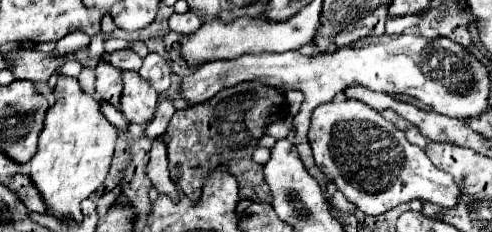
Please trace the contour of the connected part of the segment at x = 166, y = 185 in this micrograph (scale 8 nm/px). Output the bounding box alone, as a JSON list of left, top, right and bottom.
[147,139,177,197]

